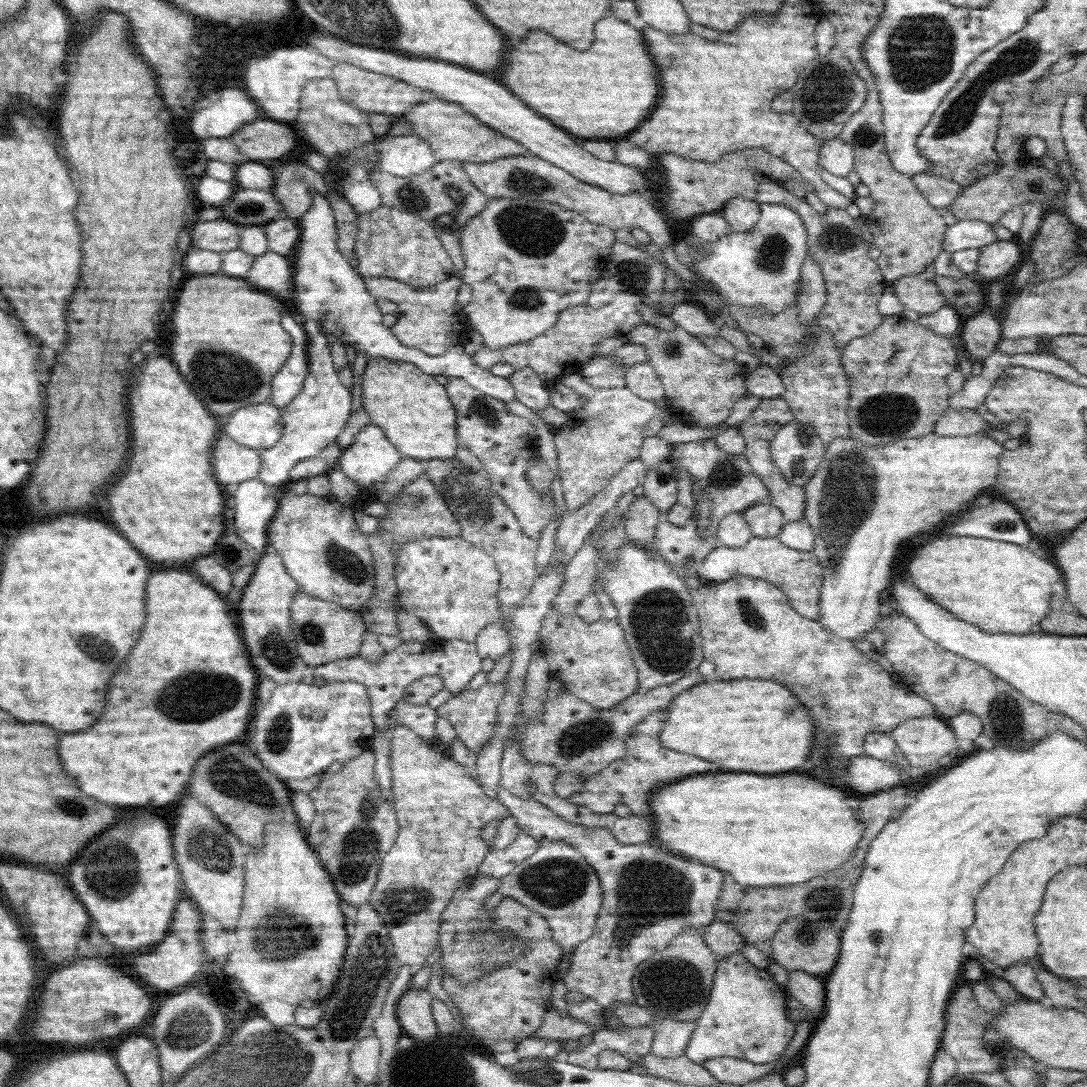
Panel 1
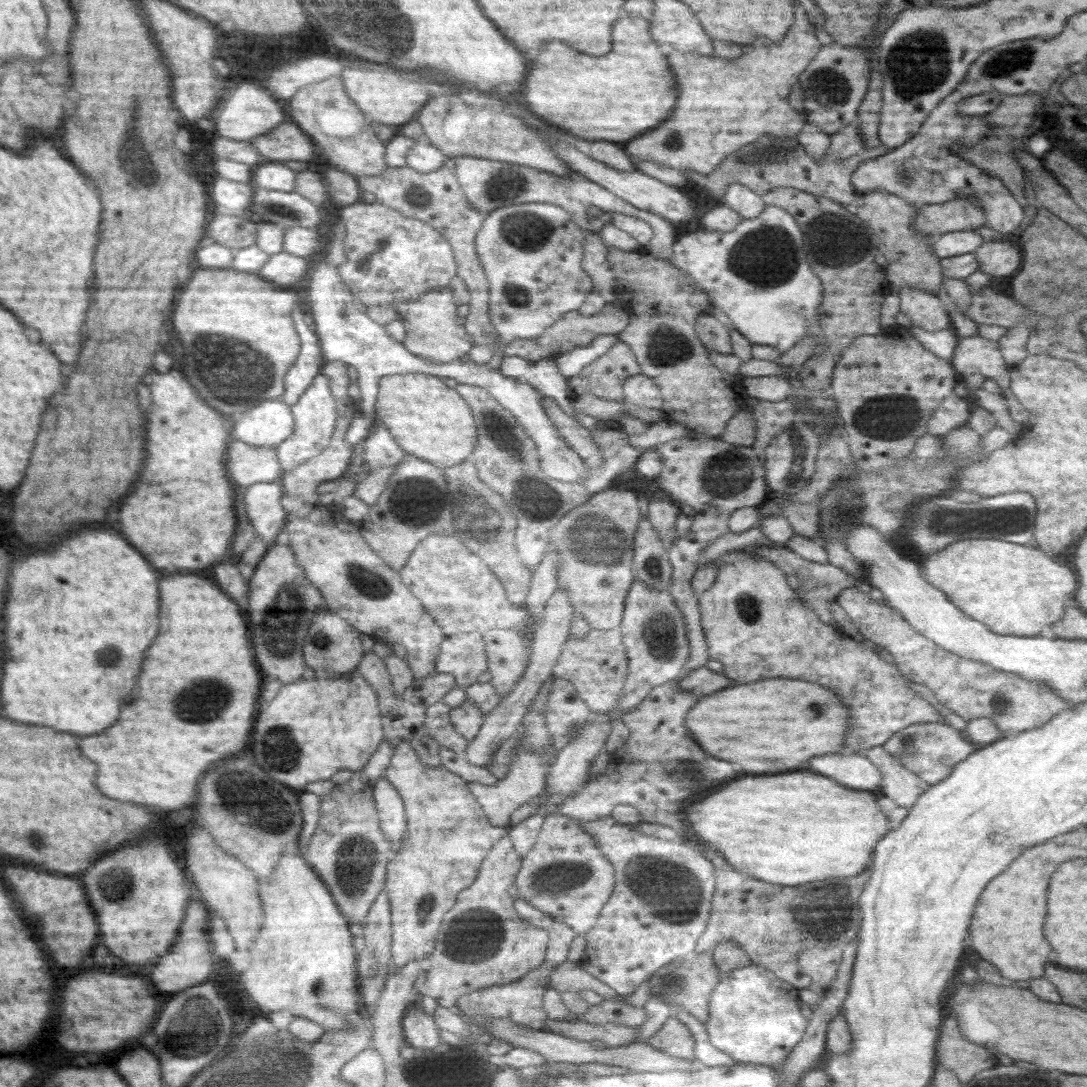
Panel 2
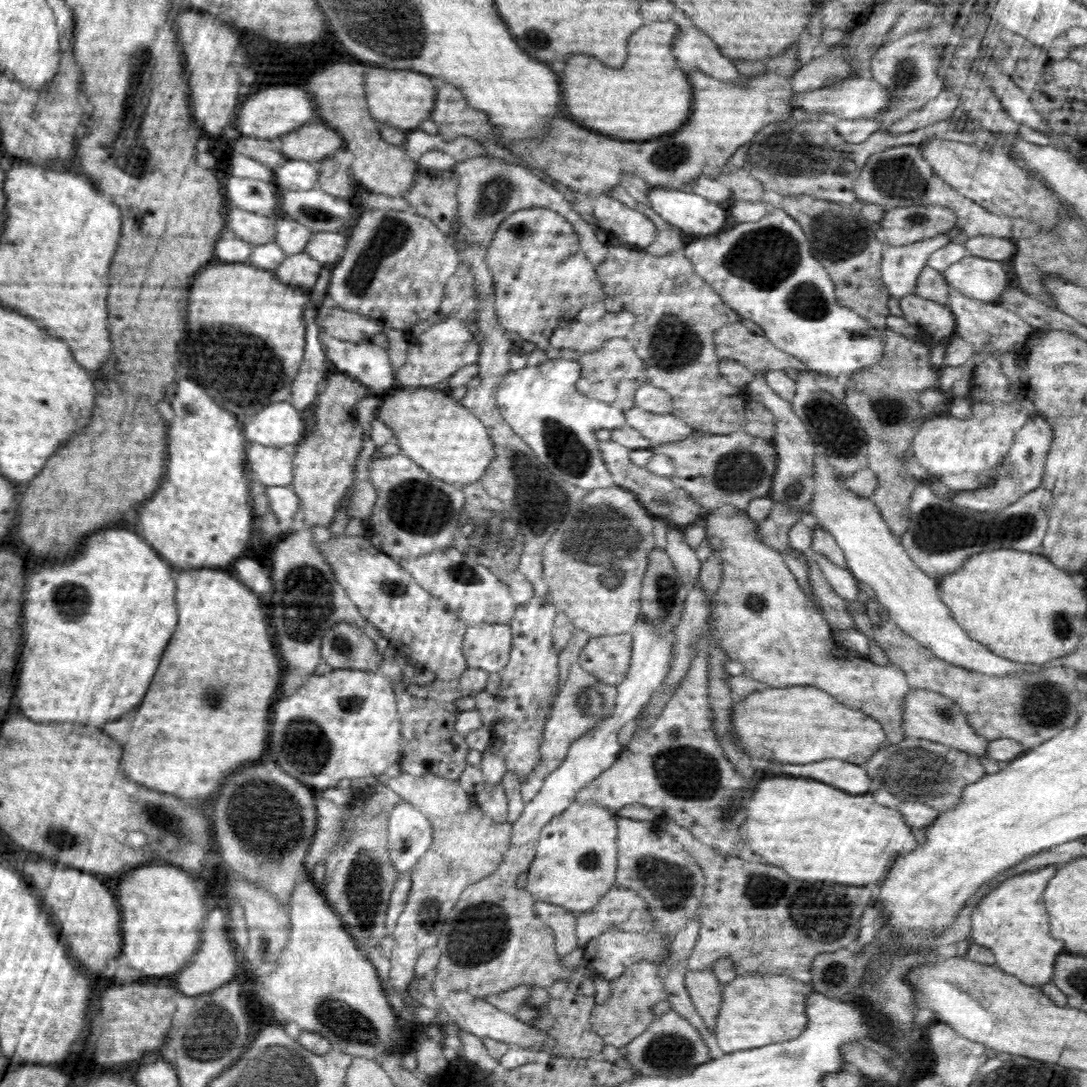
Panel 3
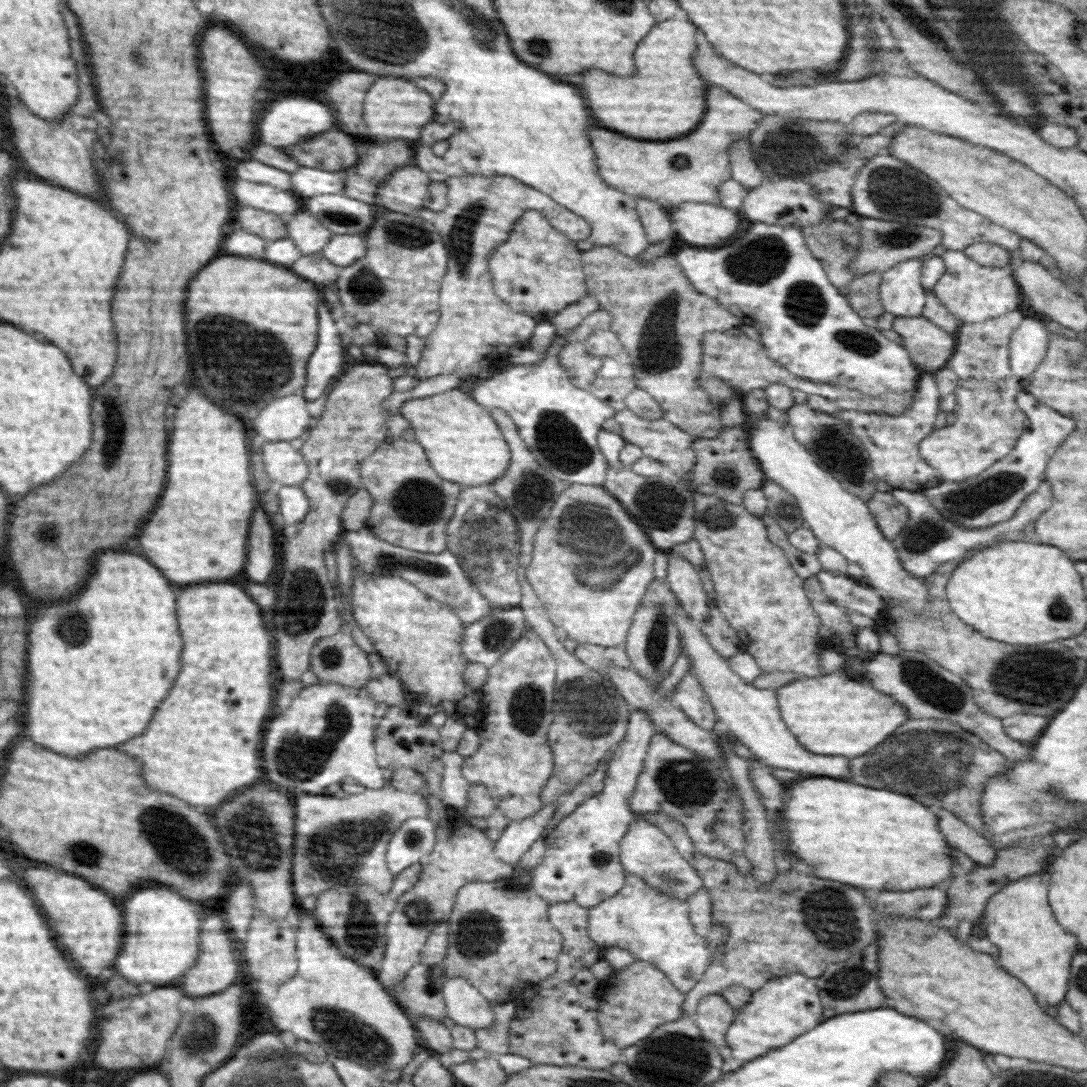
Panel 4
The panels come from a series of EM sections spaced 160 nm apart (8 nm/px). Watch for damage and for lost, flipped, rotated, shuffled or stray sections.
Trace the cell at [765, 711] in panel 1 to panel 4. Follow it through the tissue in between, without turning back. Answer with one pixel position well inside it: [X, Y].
[842, 714]

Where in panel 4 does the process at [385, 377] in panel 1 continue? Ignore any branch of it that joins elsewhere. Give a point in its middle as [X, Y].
[463, 443]

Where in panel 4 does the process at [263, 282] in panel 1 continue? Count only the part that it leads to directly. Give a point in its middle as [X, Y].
[315, 267]

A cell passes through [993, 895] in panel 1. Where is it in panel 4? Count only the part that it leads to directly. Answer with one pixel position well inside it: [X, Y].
[1033, 948]

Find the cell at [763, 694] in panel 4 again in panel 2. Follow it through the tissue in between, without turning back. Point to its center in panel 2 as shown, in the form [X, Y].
[854, 771]

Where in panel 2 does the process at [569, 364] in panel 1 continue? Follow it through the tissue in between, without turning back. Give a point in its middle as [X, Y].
[575, 330]

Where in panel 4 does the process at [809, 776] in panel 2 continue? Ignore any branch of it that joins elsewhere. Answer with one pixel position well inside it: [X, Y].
[877, 839]

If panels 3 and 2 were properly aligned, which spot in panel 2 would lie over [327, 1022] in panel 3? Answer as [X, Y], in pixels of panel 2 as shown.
[320, 1020]

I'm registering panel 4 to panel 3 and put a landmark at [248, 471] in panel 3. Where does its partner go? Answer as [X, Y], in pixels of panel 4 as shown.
[244, 471]

